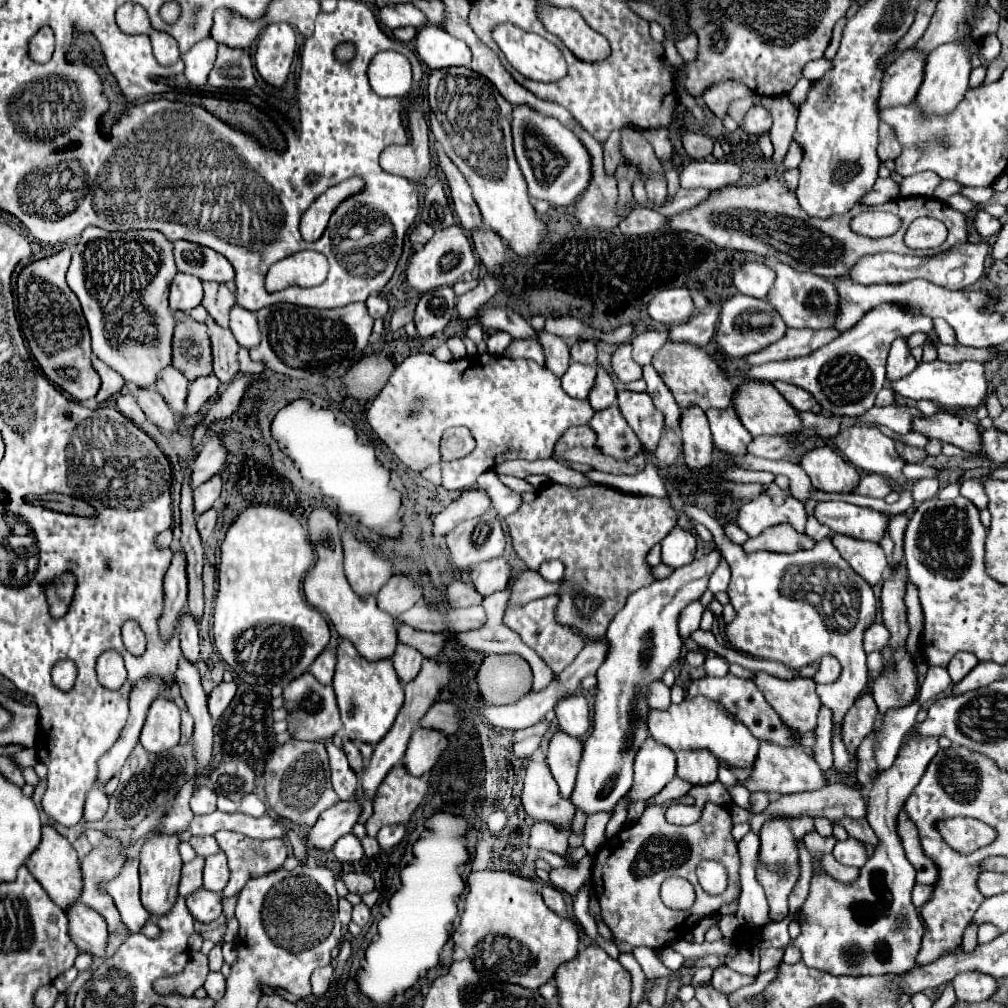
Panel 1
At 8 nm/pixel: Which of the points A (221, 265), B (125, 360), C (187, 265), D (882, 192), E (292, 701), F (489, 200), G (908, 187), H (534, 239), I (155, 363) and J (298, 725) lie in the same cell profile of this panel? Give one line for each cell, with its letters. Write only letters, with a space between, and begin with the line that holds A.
A C
B I
D
E J
F H
G

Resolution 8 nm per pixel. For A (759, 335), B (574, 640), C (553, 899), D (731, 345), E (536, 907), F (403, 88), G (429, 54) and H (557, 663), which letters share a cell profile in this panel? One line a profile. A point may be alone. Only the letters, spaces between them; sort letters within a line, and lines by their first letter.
A D
B H
C
E
F
G

